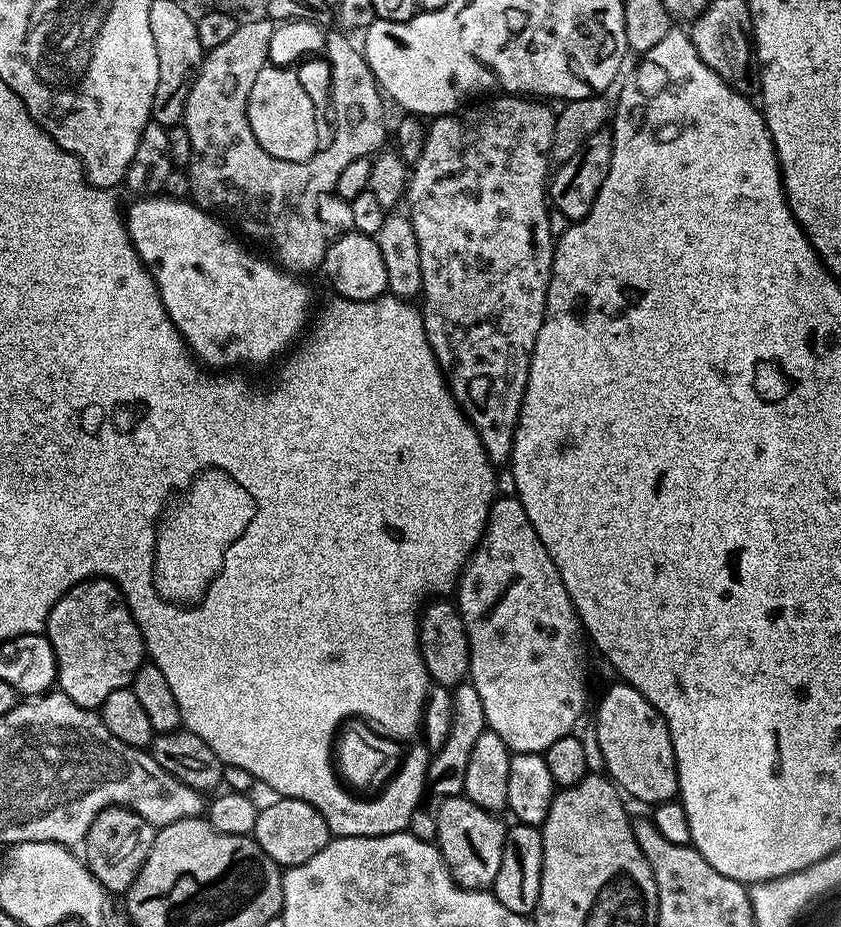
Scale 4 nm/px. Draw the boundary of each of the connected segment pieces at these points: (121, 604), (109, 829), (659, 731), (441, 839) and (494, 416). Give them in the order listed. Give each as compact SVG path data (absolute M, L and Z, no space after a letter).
M107 578L83 580L81 584L75 584L50 610L46 635L56 655L56 684L59 691L64 692L66 698L70 698L70 702L79 708L99 710L106 698L114 694L114 690L131 685L134 674L146 660L140 627L134 622L120 588Z
M107 808L98 814L98 818L94 818L90 830L84 835L82 856L89 871L109 894L124 894L134 882L138 870L142 870L156 834L153 824L146 822L146 818L137 812L128 808Z
M623 682L615 683L616 684L610 685L609 688L605 690L604 697L601 698L600 705L596 708L596 744L600 747L600 756L604 759L605 766L608 767L608 769L606 769L607 775L611 777L621 793L627 794L627 792L629 792L634 799L641 800L642 803L648 804L647 806L664 804L668 800L677 799L680 783L678 782L678 770L676 769L676 759L674 758L674 746L672 745L670 730L666 726L666 722L661 718L659 710L657 710L637 688Z
M445 796L439 801L440 809L435 809L436 838L442 858L450 870L450 874L463 888L479 888L488 890L495 885L498 878L498 866L502 866L502 850L504 849L504 833L506 824L500 821L499 815L487 812L474 802L470 802L467 796Z
M496 94L488 99L473 103L476 104L473 108L465 107L459 114L435 117L427 125L425 146L422 148L421 157L410 168L406 193L406 205L408 204L406 215L412 219L414 234L418 238L420 265L422 266L422 301L424 300L422 315L426 326L426 338L434 350L436 361L440 364L440 371L444 373L444 379L448 381L448 389L452 391L456 405L474 426L493 465L501 466L500 464L507 465L512 459L514 434L518 426L520 407L524 401L524 387L528 384L528 371L534 344L538 338L538 330L542 330L548 287L552 277L554 232L552 236L552 220L548 217L550 200L546 195L546 185L550 180L549 152L551 143L554 142L557 113L553 110L551 112L544 105L547 103L536 98L525 98L519 94Z

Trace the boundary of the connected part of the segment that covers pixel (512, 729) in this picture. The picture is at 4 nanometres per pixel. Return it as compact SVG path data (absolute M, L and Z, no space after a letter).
M501 495L492 503L484 537L460 573L454 589L454 603L468 635L468 674L474 690L478 690L478 698L482 698L487 731L498 734L513 754L542 754L554 746L558 738L573 735L588 704L588 676L584 673L583 658L576 653L576 635L581 635L582 625L546 546L542 546L530 518L526 518L526 510L522 510L515 495Z

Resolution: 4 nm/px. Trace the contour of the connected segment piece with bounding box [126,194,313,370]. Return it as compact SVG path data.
M157 194L133 201L126 208L128 236L140 261L154 278L166 314L170 314L189 352L201 365L209 364L212 370L228 370L232 360L268 364L275 356L283 357L305 335L313 311L312 292L304 281L307 279L277 266L271 259L255 256L239 235L232 236L223 219L191 199L176 200L173 196Z

